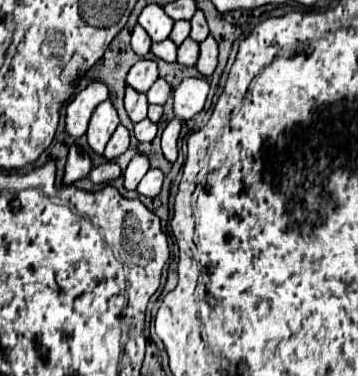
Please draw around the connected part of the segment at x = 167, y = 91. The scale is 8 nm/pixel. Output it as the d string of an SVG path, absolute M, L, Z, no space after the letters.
M157 79L151 85L151 89L147 91L147 103L149 105L163 105L169 97L171 97L171 87L163 79Z

